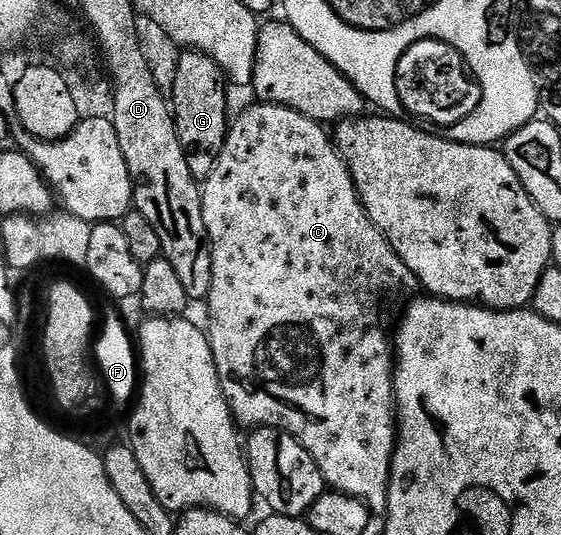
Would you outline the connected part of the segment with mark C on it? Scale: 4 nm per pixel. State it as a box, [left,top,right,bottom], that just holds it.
[200,102,418,514]

